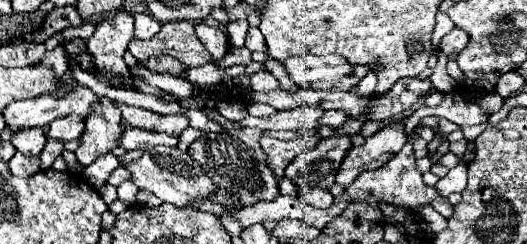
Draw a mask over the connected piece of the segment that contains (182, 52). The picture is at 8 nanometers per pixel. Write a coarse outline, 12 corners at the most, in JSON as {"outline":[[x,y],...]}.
{"outline":[[192,21],[164,23],[148,41],[132,39],[128,50],[139,63],[172,55],[186,65],[210,63]]}

